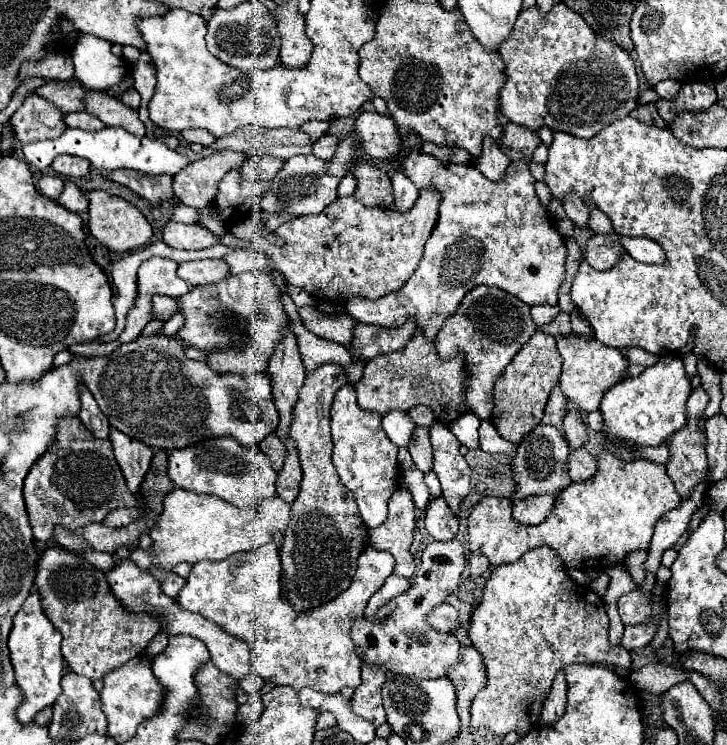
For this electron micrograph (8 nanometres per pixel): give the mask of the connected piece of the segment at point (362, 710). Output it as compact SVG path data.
M362 667L362 685L354 691L354 697L350 699L352 711L358 717L370 721L374 727L386 723L386 711L380 697L384 681L386 681L384 671L372 671L372 667Z

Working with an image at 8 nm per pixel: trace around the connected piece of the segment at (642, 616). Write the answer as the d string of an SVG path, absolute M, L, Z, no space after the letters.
M640 589L618 599L618 613L624 625L640 625L652 617L652 597Z

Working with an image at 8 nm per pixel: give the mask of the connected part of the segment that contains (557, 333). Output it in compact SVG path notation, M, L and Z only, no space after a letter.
M560 313L554 323L548 327L540 327L544 333L548 335L554 335L554 337L564 337L564 335L570 335L572 333L572 327L570 327L570 315L568 313Z

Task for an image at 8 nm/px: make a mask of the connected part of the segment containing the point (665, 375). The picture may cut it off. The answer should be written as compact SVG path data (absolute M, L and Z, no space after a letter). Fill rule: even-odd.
M664 355L642 375L624 379L604 393L600 411L604 415L606 435L614 441L624 441L626 445L656 447L686 425L686 401L690 393L692 385L682 359L678 355Z

